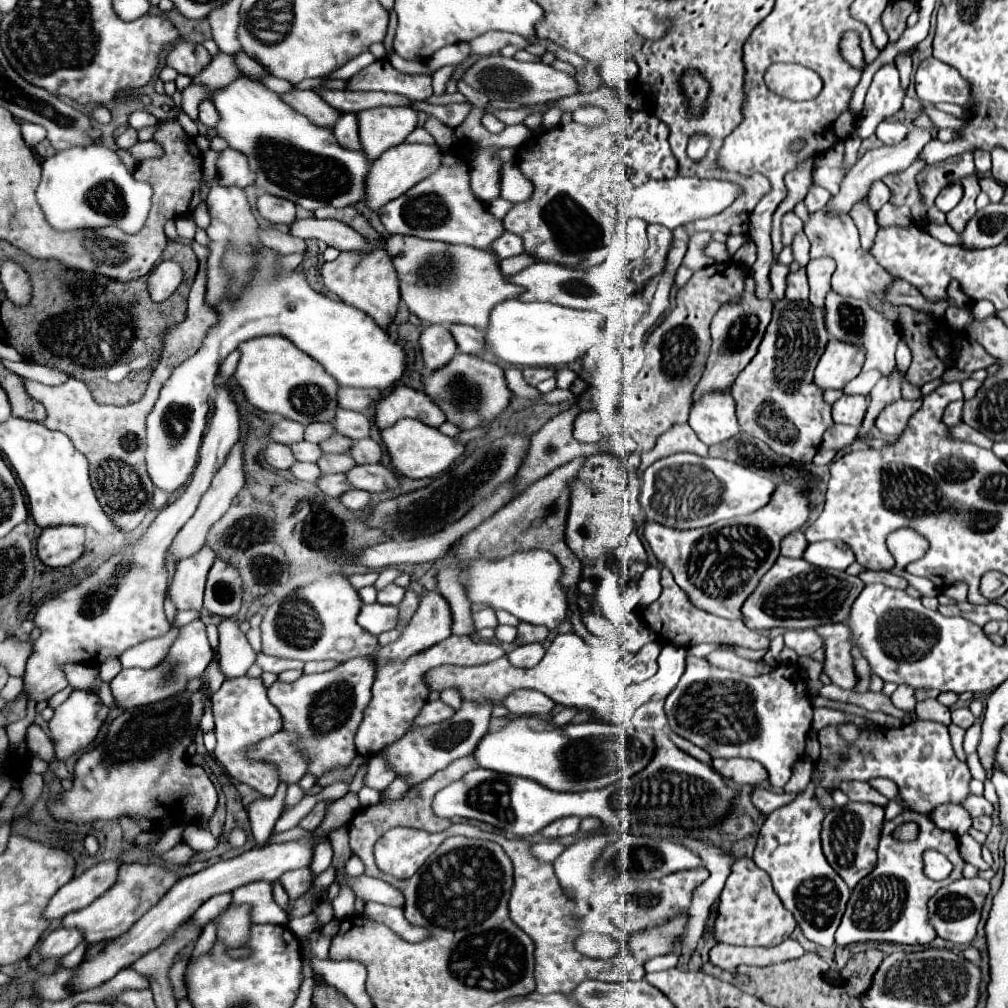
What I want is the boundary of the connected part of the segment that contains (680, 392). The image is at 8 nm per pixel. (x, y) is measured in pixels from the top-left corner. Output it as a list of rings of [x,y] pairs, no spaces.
[[[732,261],[730,271],[724,269],[728,269],[728,263],[706,267],[706,271],[696,271],[692,279],[678,291],[676,309],[666,315],[666,319],[652,331],[644,345],[644,367],[636,375],[636,381],[622,391],[622,405],[632,411],[632,417],[622,419],[626,421],[626,433],[642,449],[652,449],[656,439],[672,425],[682,425],[688,421],[692,393],[702,377],[710,353],[710,321],[726,301],[738,299],[746,279],[744,269]]]

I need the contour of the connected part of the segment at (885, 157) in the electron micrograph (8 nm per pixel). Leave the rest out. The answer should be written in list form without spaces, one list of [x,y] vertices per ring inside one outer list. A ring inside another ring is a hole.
[[[910,125],[908,135],[906,135],[906,139],[904,139],[902,143],[898,143],[898,145],[894,145],[894,147],[884,147],[884,145],[882,145],[882,147],[878,147],[878,149],[866,151],[866,153],[856,161],[854,169],[850,169],[848,175],[844,177],[844,181],[842,181],[842,185],[840,185],[840,193],[832,197],[830,205],[832,205],[836,211],[850,211],[850,209],[854,207],[854,203],[856,203],[858,199],[862,199],[862,193],[866,193],[866,189],[868,189],[874,181],[878,181],[878,179],[882,179],[882,177],[886,177],[886,175],[902,173],[906,167],[910,167],[910,165],[914,163],[916,155],[922,151],[922,147],[924,147],[928,141],[930,141],[930,131],[926,131],[926,129],[916,129],[916,127]]]

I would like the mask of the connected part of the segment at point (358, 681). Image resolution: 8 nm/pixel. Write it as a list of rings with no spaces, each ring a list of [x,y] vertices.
[[[368,655],[340,663],[326,673],[302,675],[294,683],[276,681],[268,687],[268,699],[282,715],[282,729],[296,733],[298,737],[296,745],[302,757],[306,757],[308,773],[321,777],[336,767],[348,767],[358,757],[354,735],[362,723],[362,713],[370,703],[374,675],[376,667],[372,655]]]

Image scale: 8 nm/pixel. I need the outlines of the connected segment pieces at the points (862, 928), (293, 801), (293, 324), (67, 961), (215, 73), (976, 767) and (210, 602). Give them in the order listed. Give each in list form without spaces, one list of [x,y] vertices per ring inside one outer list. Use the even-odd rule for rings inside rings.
[[[904,811],[892,821],[884,821],[884,829],[881,831],[877,850],[877,863],[874,871],[864,877],[854,889],[848,899],[842,923],[836,931],[836,943],[840,947],[846,947],[850,943],[862,943],[862,941],[890,941],[890,943],[904,943],[904,945],[926,945],[936,939],[936,931],[928,921],[928,899],[940,889],[950,885],[952,881],[962,877],[964,859],[958,849],[958,837],[948,831],[940,831],[936,825],[930,825],[930,819],[914,813]],[[908,821],[917,822],[920,831],[914,841],[902,842],[892,836],[894,829]],[[926,849],[938,849],[944,853],[952,865],[954,871],[944,881],[932,881],[922,871],[922,851]]]
[[[298,784],[289,785],[285,797],[284,808],[286,810],[293,808],[304,796],[304,791]]]
[[[234,249],[224,255],[224,267],[230,271],[232,283],[228,297],[218,307],[220,325],[210,329],[196,357],[190,357],[172,373],[148,415],[148,475],[154,487],[168,495],[186,485],[198,463],[198,449],[210,409],[208,395],[214,389],[214,377],[220,363],[240,343],[258,335],[284,335],[314,357],[342,387],[384,391],[394,387],[406,371],[406,349],[392,341],[370,315],[316,293],[300,271],[280,273],[276,259],[278,255],[270,249],[264,249],[256,259]]]
[[[78,945],[74,951],[70,951],[68,955],[64,955],[60,959],[62,967],[78,967],[78,963],[82,963],[82,957],[84,957],[84,951],[86,951],[86,945]]]
[[[218,53],[216,57],[212,57],[212,63],[198,77],[194,77],[194,81],[204,83],[214,91],[232,83],[238,77],[238,73],[240,69],[234,63],[234,57],[228,53]]]
[[[977,752],[968,755],[966,763],[968,765],[968,768],[970,769],[972,778],[984,782],[985,778],[981,778],[981,764]]]
[[[216,559],[206,583],[204,609],[220,617],[234,617],[240,611],[244,595],[244,579],[236,567]]]

